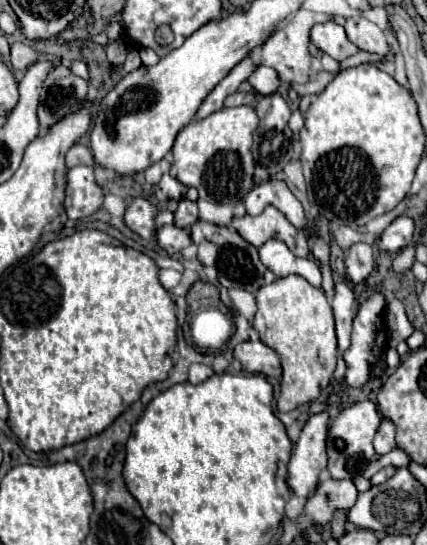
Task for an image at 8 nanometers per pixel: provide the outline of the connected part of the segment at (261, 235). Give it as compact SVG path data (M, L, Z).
M268 206L262 214L258 216L242 216L242 218L234 218L232 220L232 226L238 230L238 234L250 242L252 246L262 246L266 240L270 238L276 238L276 240L282 240L288 244L288 248L300 256L300 258L306 258L310 254L310 248L308 248L308 238L302 230L296 230L286 218L284 214L274 208L274 206Z

